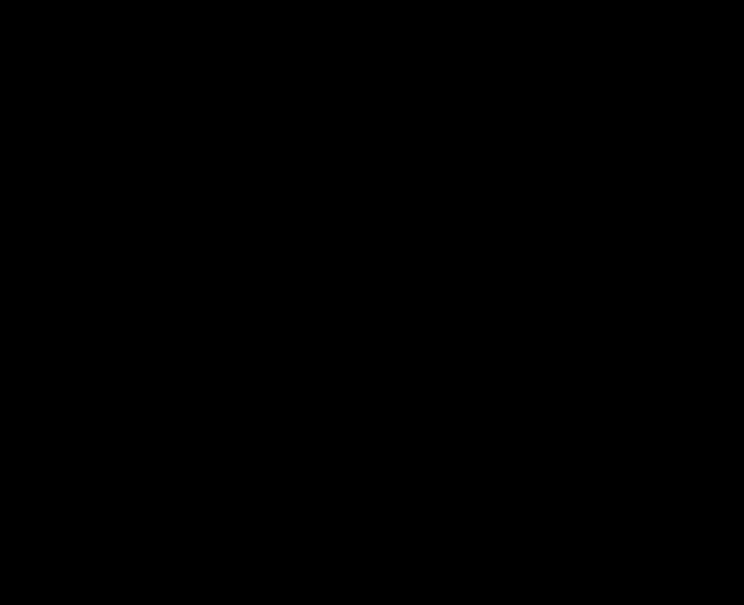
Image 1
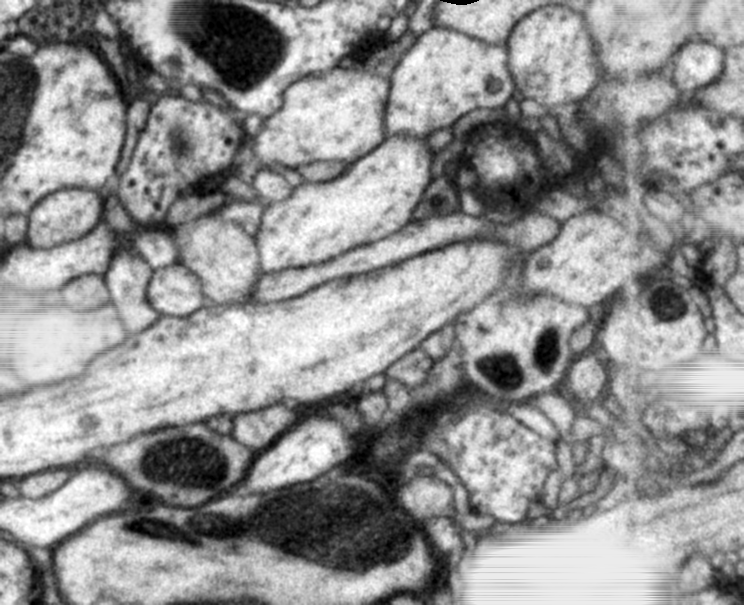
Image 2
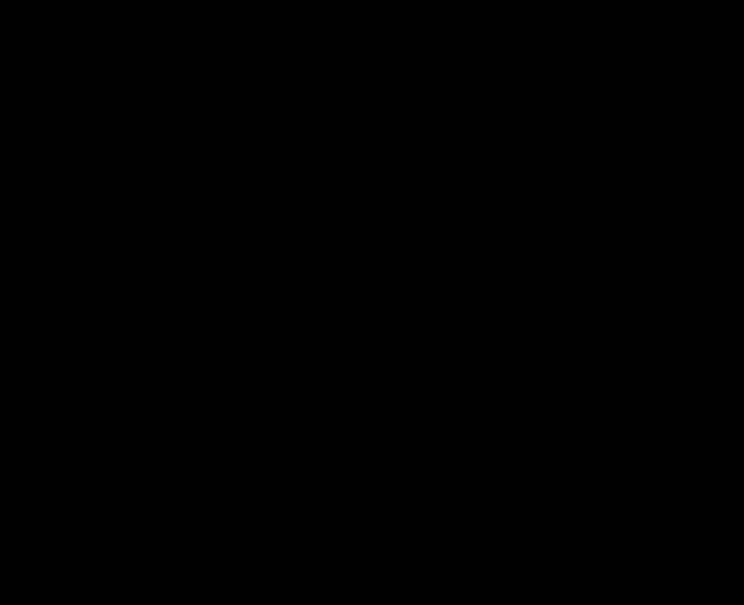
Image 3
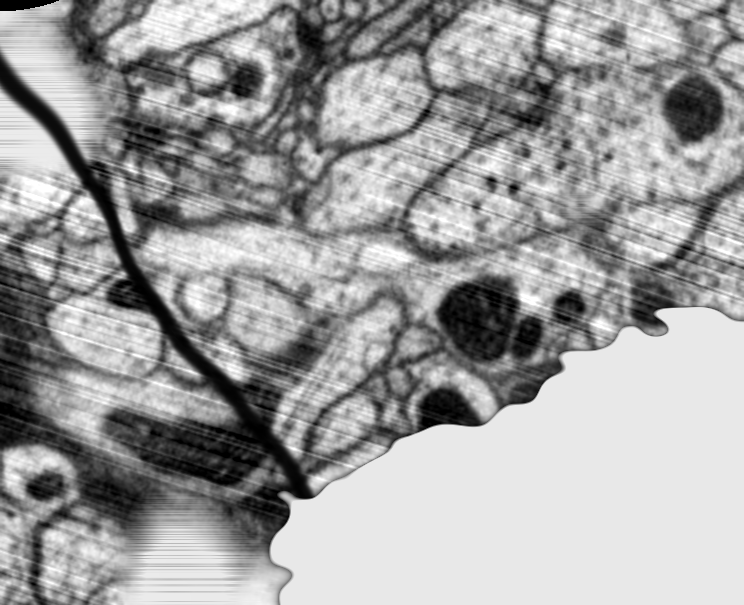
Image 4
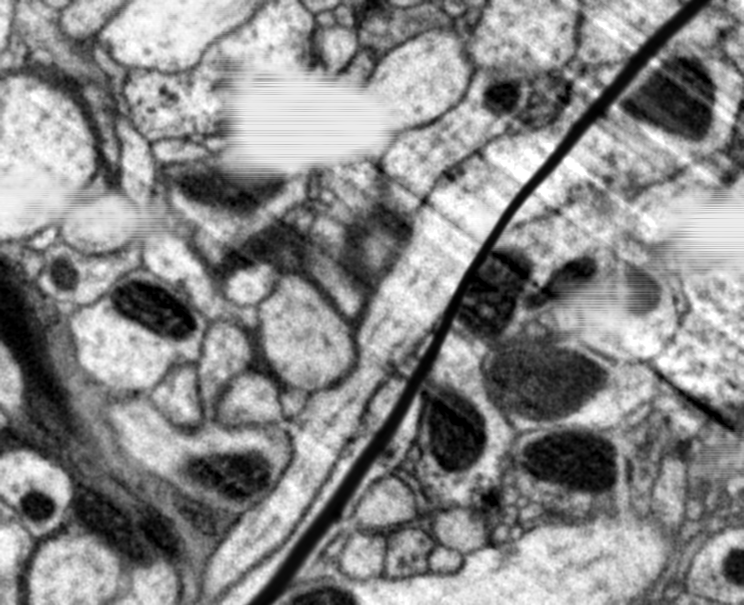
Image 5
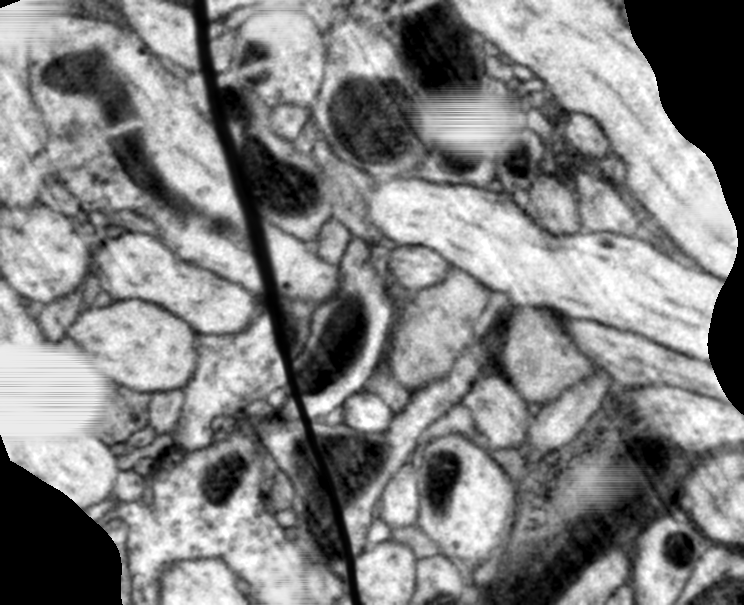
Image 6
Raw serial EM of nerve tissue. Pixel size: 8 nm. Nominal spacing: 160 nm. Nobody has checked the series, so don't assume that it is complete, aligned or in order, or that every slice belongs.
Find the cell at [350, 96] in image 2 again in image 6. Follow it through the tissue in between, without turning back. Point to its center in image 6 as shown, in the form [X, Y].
[130, 341]

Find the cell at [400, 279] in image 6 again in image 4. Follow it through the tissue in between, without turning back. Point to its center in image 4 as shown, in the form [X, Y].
[342, 426]

